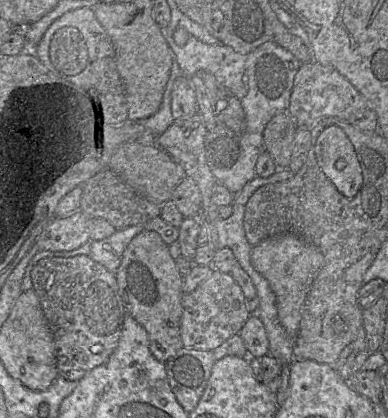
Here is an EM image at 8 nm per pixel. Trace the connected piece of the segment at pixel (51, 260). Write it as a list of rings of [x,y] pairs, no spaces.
[[[76,255],[43,258],[34,265],[31,275],[33,289],[40,299],[53,335],[58,374],[66,380],[79,381],[87,372],[106,363],[118,345],[127,311],[116,274],[92,260],[89,255]]]

